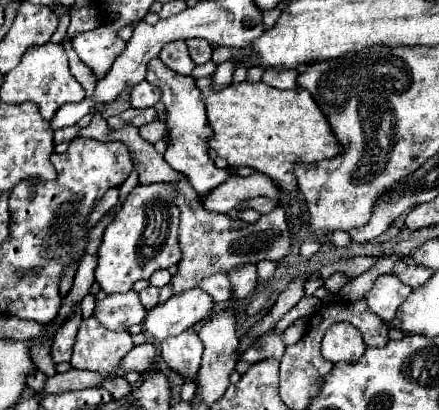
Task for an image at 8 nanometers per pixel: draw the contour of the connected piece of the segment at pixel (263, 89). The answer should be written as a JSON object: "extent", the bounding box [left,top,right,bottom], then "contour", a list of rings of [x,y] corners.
{"extent":[196,77,342,194],"contour":[[[210,77],[197,79],[196,86],[204,96],[208,124],[214,132],[208,146],[214,148],[218,156],[226,158],[230,166],[250,166],[262,174],[268,174],[286,194],[298,188],[292,172],[296,162],[316,164],[342,152],[342,146],[326,116],[320,112],[308,90],[278,90],[268,88],[264,82],[242,82],[238,86],[230,84],[228,88],[214,92]]]}

